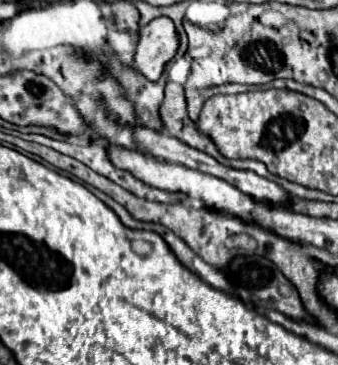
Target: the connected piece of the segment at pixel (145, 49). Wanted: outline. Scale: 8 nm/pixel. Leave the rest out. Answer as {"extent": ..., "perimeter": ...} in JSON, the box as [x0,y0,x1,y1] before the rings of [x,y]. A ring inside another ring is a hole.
{"extent":[133,17,179,81],"perimeter":[[[157,17],[139,31],[133,69],[145,75],[149,81],[157,81],[165,63],[175,55],[179,37],[171,19]]]}

